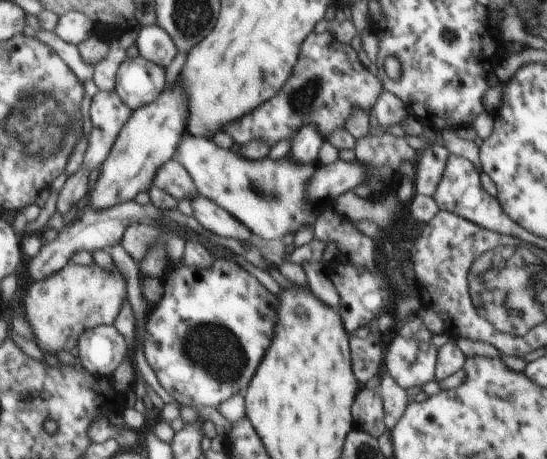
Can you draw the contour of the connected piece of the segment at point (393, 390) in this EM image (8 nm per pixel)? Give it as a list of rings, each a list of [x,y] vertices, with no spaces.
[[[383,370],[380,374],[380,386],[378,392],[381,395],[387,430],[391,430],[401,420],[409,402],[407,392],[391,378],[391,375]]]

